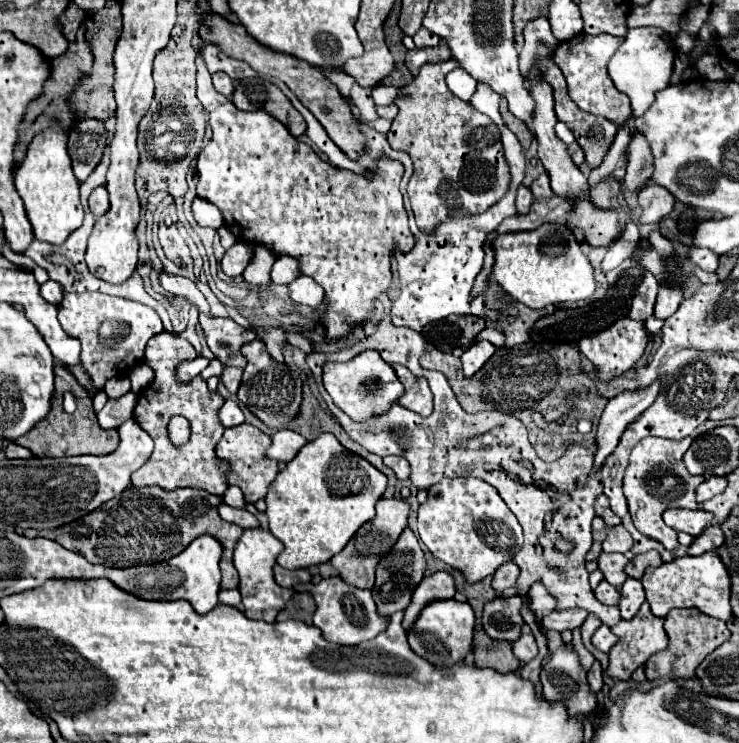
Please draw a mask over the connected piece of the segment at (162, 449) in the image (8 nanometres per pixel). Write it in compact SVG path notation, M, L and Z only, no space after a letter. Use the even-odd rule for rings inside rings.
M161 332L147 342L145 362L155 372L155 380L147 388L144 388L141 394L137 394L138 400L133 418L153 438L155 452L131 476L131 482L137 488L141 488L141 486L161 486L165 490L203 488L217 496L223 496L223 492L229 488L227 476L231 472L231 464L227 464L227 460L219 460L215 456L215 444L221 440L223 430L225 430L223 424L217 420L217 410L223 406L225 400L217 392L215 394L209 392L205 380L201 380L199 376L189 384L181 384L175 378L177 364L181 360L193 360L195 356L197 356L197 352L187 340L183 340L175 334L169 334L169 332ZM173 414L185 416L191 422L191 430L193 430L191 440L181 448L175 448L167 436L167 422Z

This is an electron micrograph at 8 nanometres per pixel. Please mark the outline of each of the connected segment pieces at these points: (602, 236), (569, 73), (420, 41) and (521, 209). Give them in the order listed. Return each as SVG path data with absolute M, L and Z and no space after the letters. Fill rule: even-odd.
M579 198L575 202L575 218L567 222L567 226L573 230L581 226L585 230L585 242L593 246L611 246L613 238L617 234L617 214L615 210L599 210L595 208L589 198Z
M583 32L567 42L561 42L553 54L555 64L561 68L565 80L567 80L571 100L581 110L585 110L589 114L603 116L619 126L631 116L631 102L627 100L627 96L623 96L623 92L619 92L615 88L613 80L609 80L611 76L607 72L607 60L615 54L615 50L619 48L621 42L623 42L623 38L615 38L611 34L591 36L591 34Z
M421 28L421 30L413 36L413 40L415 40L415 46L417 46L417 48L437 46L437 44L439 44L439 36L435 36L433 32L429 32L427 28Z
M519 186L519 190L517 190L517 212L527 214L531 202L533 202L533 194L531 194L529 186Z

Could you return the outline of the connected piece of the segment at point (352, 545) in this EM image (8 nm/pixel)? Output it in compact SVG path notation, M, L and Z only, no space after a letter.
M381 498L377 502L375 518L365 522L355 532L355 536L347 542L347 546L339 554L335 554L331 558L331 566L339 572L343 582L347 582L351 586L357 586L357 588L369 588L369 590L373 588L373 584L375 584L375 566L379 564L379 560L397 542L399 534L407 526L407 516L409 516L409 504L405 500L399 500L399 498Z

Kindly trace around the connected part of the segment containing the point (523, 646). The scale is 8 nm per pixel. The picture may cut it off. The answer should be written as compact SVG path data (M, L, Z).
M525 624L525 626L523 626L523 632L521 632L521 638L513 644L513 654L515 654L523 664L527 664L527 662L531 662L531 660L537 656L537 652L539 652L539 648L537 648L537 644L535 644L535 638L533 638L533 634L531 634L531 628Z

